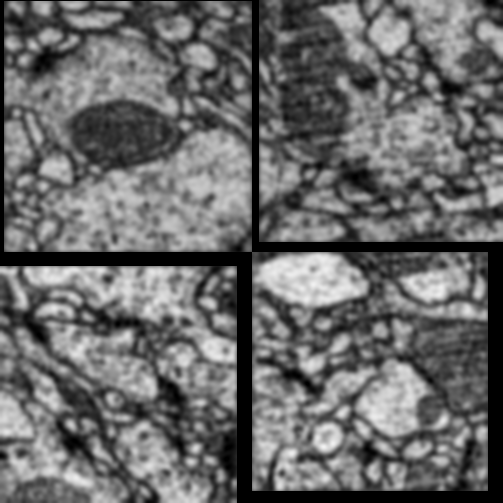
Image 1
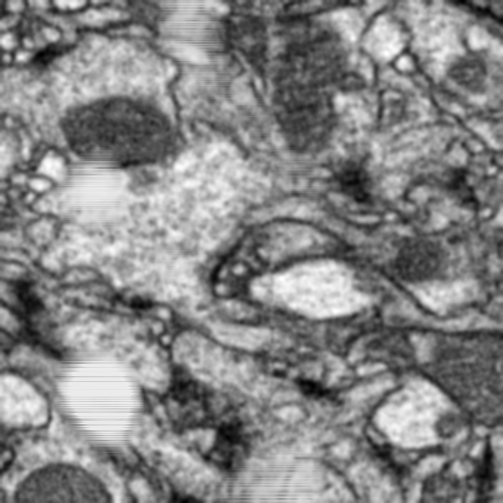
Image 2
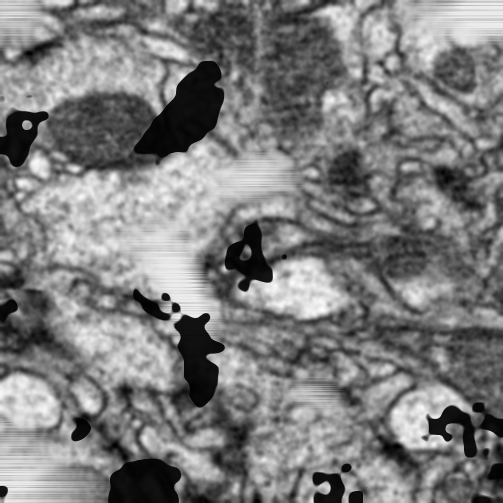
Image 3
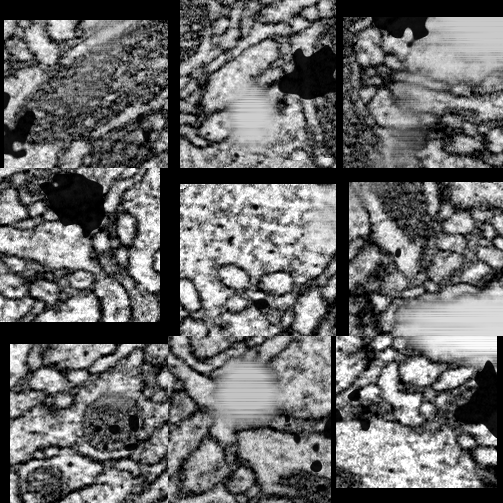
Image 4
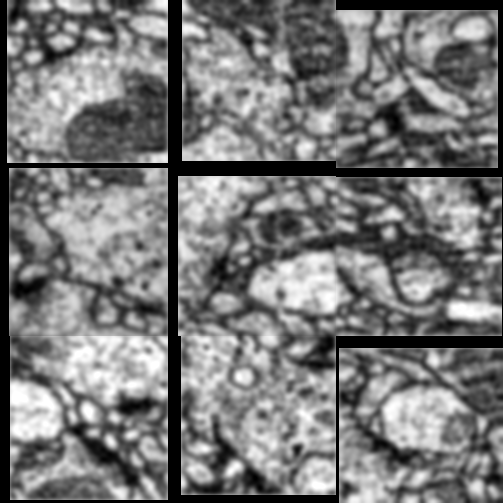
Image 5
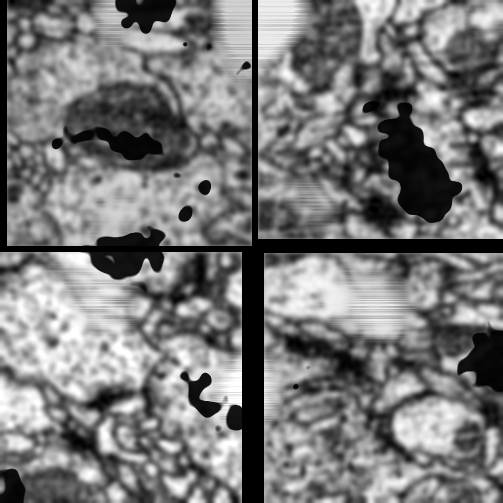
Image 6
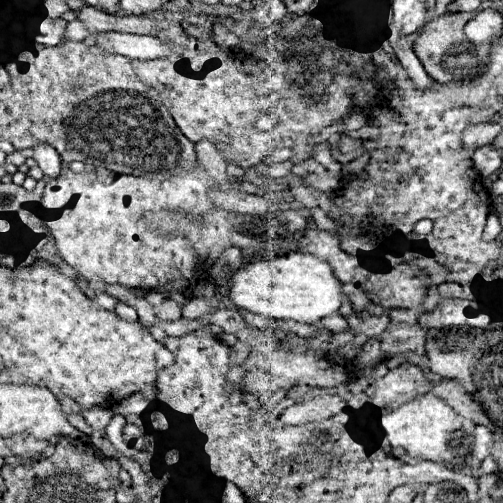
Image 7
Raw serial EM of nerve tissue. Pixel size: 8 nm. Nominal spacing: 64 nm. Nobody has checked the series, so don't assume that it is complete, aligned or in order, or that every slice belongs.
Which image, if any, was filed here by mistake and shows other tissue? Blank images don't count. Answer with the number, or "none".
4

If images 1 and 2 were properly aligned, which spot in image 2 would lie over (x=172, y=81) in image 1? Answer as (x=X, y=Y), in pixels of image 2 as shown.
(x=169, y=81)

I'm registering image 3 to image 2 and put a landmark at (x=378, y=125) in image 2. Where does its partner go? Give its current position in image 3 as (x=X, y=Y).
(x=366, y=125)

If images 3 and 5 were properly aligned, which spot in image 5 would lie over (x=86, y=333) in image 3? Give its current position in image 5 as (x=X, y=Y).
(x=85, y=343)

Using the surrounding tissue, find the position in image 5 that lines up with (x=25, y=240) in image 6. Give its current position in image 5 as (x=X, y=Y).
(x=30, y=260)

